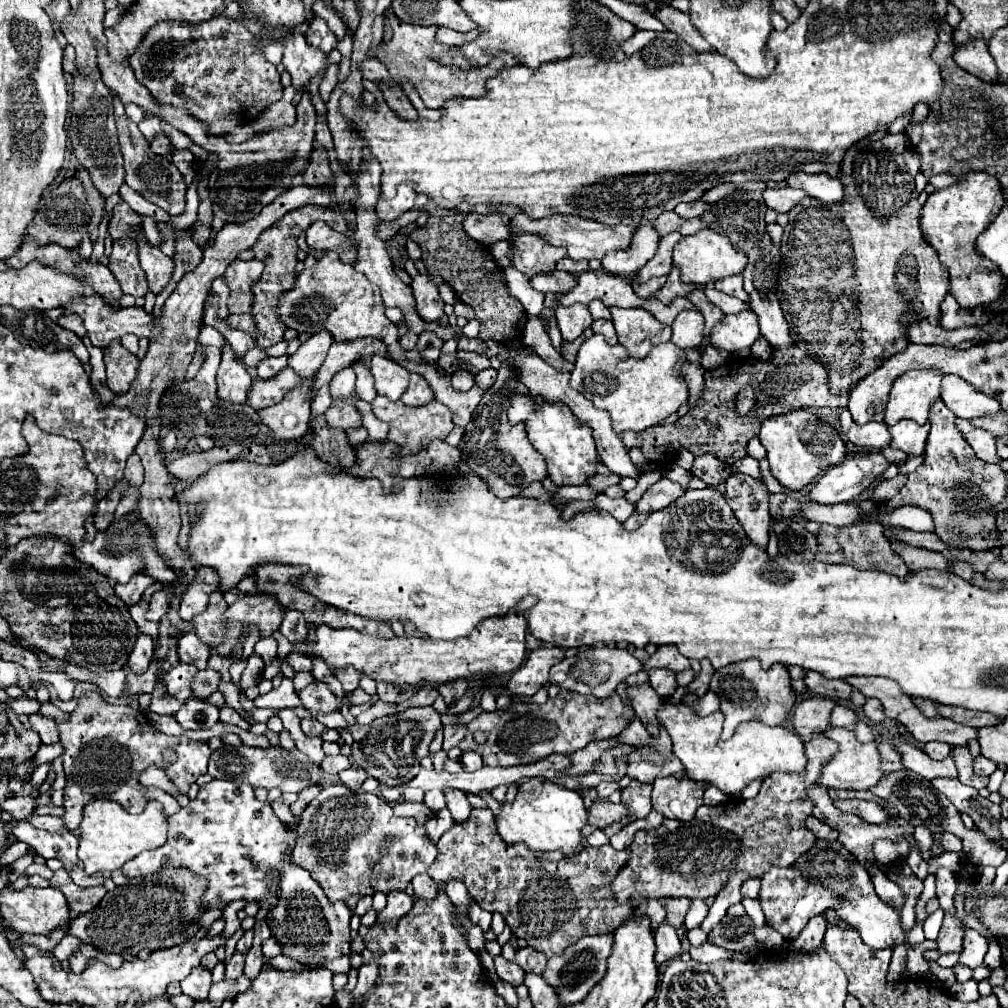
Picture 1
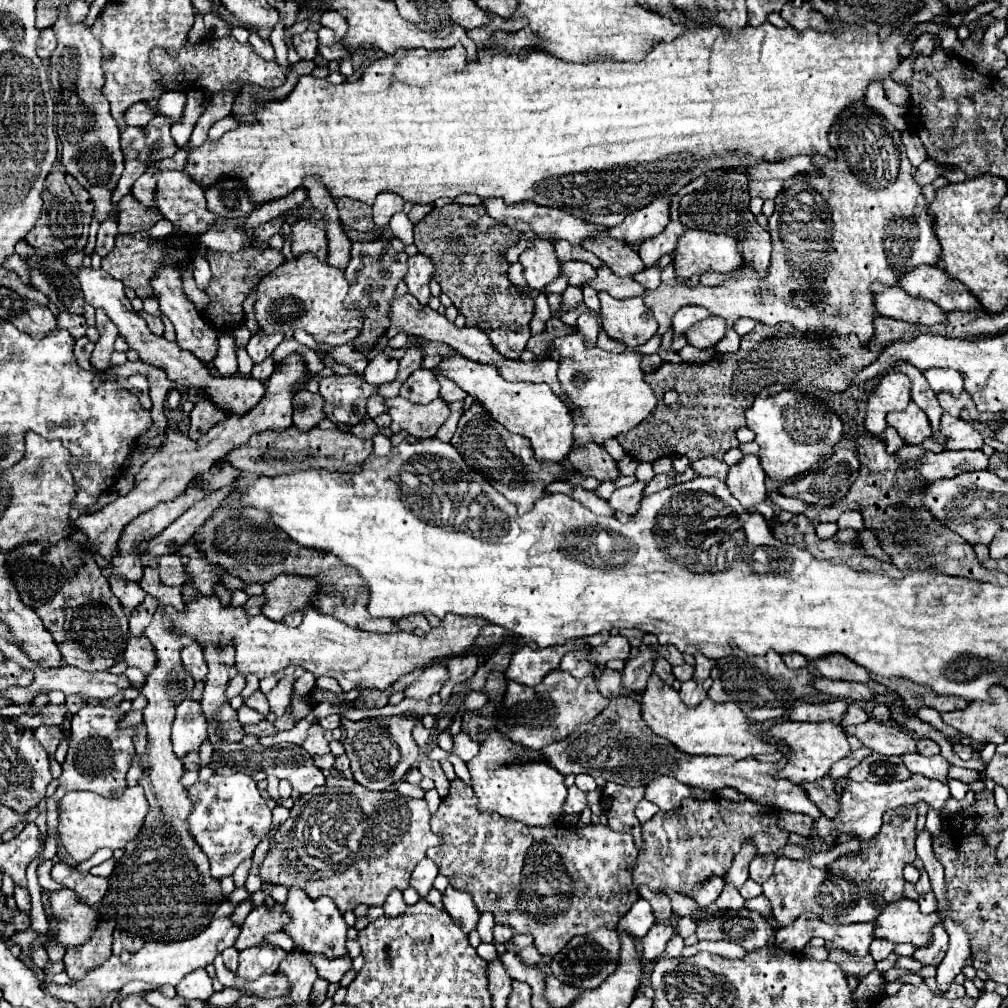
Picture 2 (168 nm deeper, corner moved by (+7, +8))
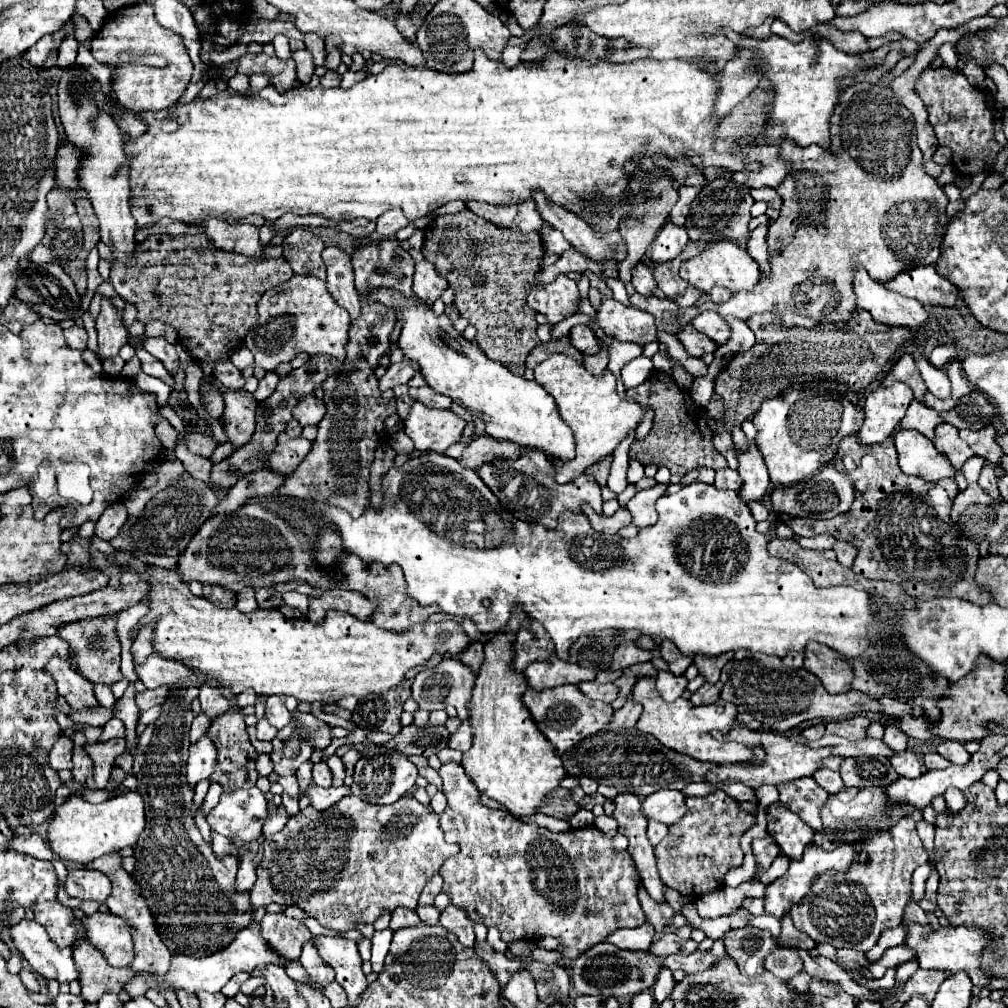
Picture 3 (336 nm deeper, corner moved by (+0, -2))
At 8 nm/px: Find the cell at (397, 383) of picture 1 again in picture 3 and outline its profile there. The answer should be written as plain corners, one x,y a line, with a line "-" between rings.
403,359
401,363
393,363
387,373
379,379
379,389
381,391
387,391
387,389
393,389
395,385
401,385
401,383
407,383
417,371
411,367
411,361

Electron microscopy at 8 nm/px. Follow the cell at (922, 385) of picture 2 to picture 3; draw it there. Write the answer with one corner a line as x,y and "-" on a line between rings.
909,353
899,357
899,361
891,367
887,377
883,379
883,385
891,385
895,381
901,381
901,383
909,385
913,389
917,401
921,401
923,395
927,393
927,387
925,387
921,375
919,375
919,369
917,369
917,365
915,365
915,361
913,361
913,357

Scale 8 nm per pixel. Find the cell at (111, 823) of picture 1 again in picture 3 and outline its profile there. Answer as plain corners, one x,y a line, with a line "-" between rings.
125,791
105,799
103,803
89,803
79,793
73,793
55,809
47,827
51,849
61,857
75,863
91,863
93,859
111,851
133,847
145,829
143,797
137,791

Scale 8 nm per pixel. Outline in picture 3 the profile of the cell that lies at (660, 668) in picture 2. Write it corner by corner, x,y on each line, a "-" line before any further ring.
659,671
659,675
657,675
657,691
665,701
679,699
685,689
687,689
685,675
675,677
671,671

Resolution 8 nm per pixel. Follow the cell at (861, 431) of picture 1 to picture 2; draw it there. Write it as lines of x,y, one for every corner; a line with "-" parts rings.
886,427
886,431
884,431
884,443
886,443
888,453
894,453
894,451
898,451
904,445
904,441
900,439
900,435
892,427

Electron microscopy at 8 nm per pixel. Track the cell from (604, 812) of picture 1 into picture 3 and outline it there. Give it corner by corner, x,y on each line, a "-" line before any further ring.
561,787
561,791
555,793
555,803
549,803
547,807
539,807
539,813
557,817
557,819
569,819
573,813
579,811
579,805
569,799
569,791

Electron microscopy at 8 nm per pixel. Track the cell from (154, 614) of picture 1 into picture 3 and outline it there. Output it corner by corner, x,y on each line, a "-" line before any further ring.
143,629
143,631
139,631
139,637
135,639
135,643
131,647
131,655
133,655
135,665
143,665
145,659
151,653
153,653
153,647
151,647
151,631
149,629

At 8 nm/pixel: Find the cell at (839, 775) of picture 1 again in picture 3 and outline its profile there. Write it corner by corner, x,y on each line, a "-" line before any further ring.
737,727
731,729
727,733
727,739
731,741
739,741
745,747
761,747
765,751
765,759
759,765
745,765
745,763
727,763
727,765
717,765
715,771
711,771
711,775
707,775
709,785
717,785
717,783
745,783
747,787
761,787
763,783
771,783
771,785
779,785
785,781
793,781
793,779
801,779
801,777
811,777
817,769
819,769
819,759
829,757
831,749
823,747
823,749
809,749
805,745
799,745
795,741
791,741
787,735
779,735
779,733
767,733
767,731
751,731
747,727

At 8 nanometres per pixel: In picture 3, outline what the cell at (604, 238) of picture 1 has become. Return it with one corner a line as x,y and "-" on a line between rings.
467,199
465,205
479,217
499,225
499,227
509,227
517,229
521,233
531,233
531,231
541,231
543,219
539,217
535,209
533,199
525,199
523,203
511,203
511,207
499,207
499,205
489,205
481,203
475,199

